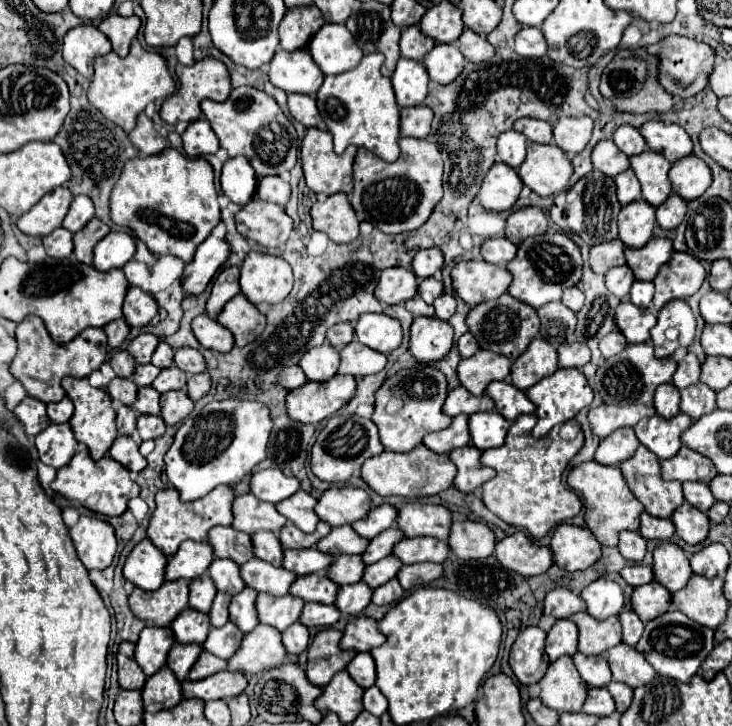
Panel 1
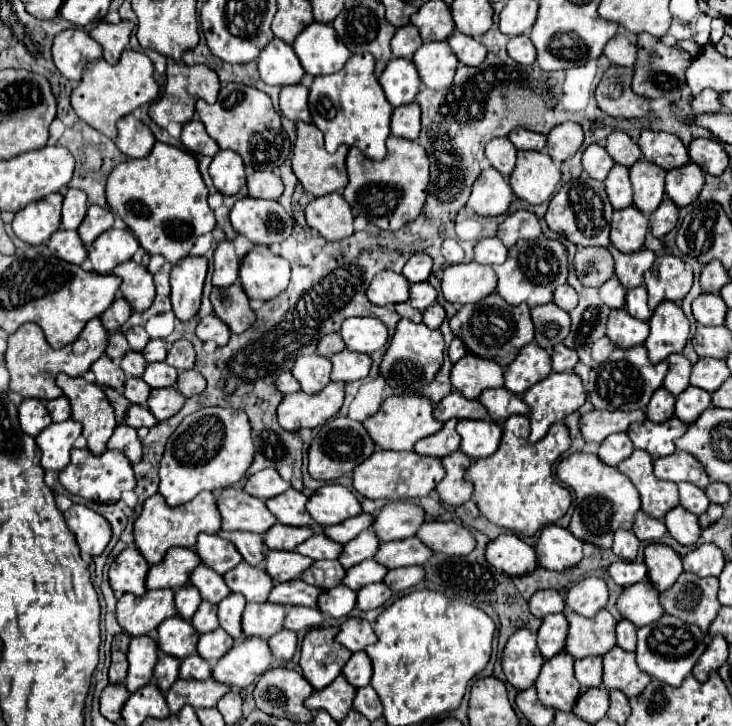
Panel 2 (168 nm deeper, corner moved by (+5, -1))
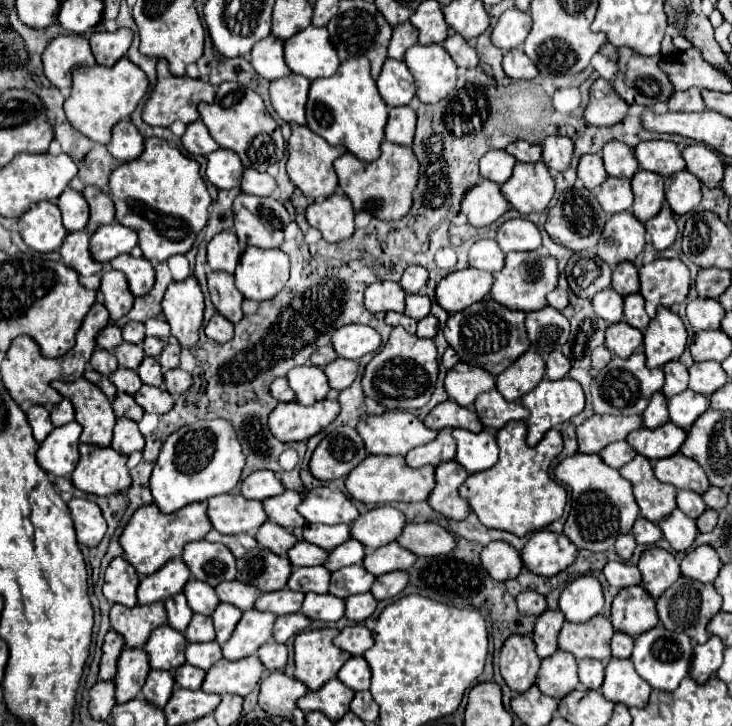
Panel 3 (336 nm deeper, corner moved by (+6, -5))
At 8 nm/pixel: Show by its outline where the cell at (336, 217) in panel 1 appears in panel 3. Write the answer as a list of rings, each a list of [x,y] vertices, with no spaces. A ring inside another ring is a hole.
[[[331,194],[323,202],[307,208],[307,222],[317,228],[327,242],[339,242],[353,234],[353,206],[345,194]]]

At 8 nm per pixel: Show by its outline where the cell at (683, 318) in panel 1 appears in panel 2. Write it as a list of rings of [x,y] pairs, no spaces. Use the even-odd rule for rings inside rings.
[[[660,302],[650,318],[650,336],[644,342],[648,348],[648,358],[658,364],[670,354],[682,352],[690,334],[688,328],[688,318],[676,302]]]

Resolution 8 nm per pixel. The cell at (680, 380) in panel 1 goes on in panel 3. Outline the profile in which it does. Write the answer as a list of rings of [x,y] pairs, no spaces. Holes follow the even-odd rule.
[[[673,360],[673,362],[665,364],[663,372],[665,372],[665,386],[663,386],[665,398],[673,398],[675,394],[687,390],[689,372],[687,372],[687,368],[679,360]]]

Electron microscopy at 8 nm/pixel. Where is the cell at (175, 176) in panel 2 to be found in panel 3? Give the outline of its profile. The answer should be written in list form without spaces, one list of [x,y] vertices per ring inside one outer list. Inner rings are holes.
[[[147,138],[145,150],[137,160],[123,162],[119,168],[115,168],[109,178],[109,190],[117,210],[117,222],[133,228],[139,234],[139,248],[143,250],[143,258],[151,260],[153,264],[165,262],[173,254],[187,254],[209,218],[211,196],[207,192],[205,180],[199,174],[199,162],[181,154],[175,146],[161,138]]]

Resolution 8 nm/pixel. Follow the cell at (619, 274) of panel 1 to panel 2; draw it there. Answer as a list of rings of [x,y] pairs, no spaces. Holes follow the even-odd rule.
[[[612,276],[610,280],[606,280],[600,286],[600,298],[610,308],[622,308],[624,306],[624,296],[626,296],[626,288],[622,288],[622,284],[618,284],[616,276]]]

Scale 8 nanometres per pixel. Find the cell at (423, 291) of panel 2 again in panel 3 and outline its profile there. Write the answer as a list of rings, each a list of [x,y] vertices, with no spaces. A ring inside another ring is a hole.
[[[411,294],[411,296],[405,296],[405,314],[415,318],[415,320],[421,320],[425,316],[429,316],[429,310],[431,310],[431,302],[425,294]]]

